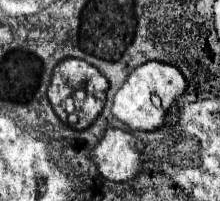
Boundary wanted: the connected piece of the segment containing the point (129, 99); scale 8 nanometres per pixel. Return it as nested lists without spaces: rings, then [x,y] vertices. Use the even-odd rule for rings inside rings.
[[[146,62],[132,70],[128,80],[122,84],[122,88],[114,96],[112,114],[120,122],[124,122],[132,130],[158,130],[166,124],[166,112],[172,108],[172,104],[184,94],[186,80],[182,72],[176,66],[164,64],[164,62]],[[152,94],[156,94],[162,102],[160,108],[152,104]]]

